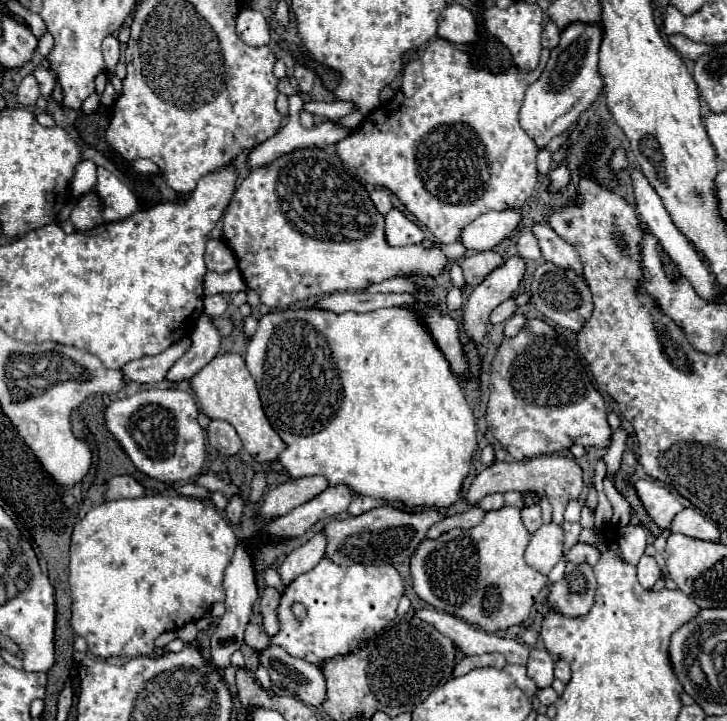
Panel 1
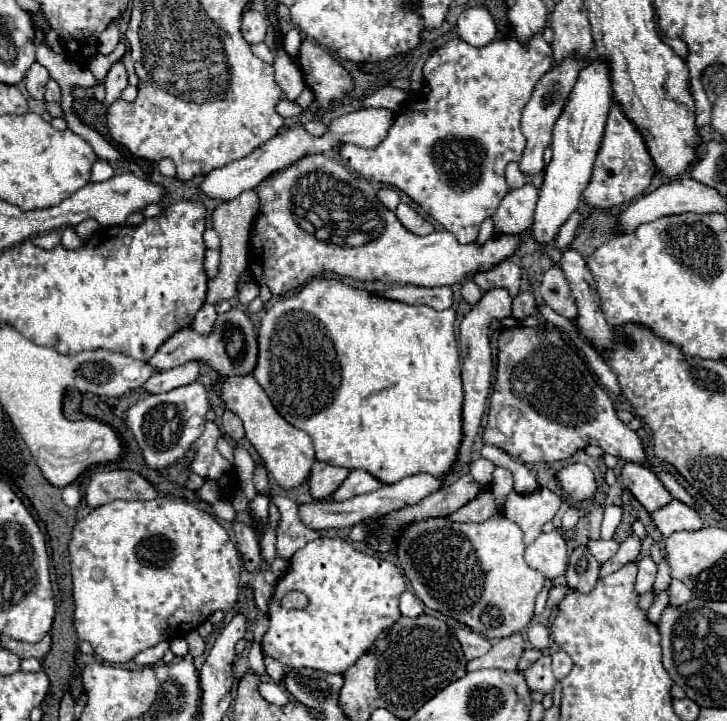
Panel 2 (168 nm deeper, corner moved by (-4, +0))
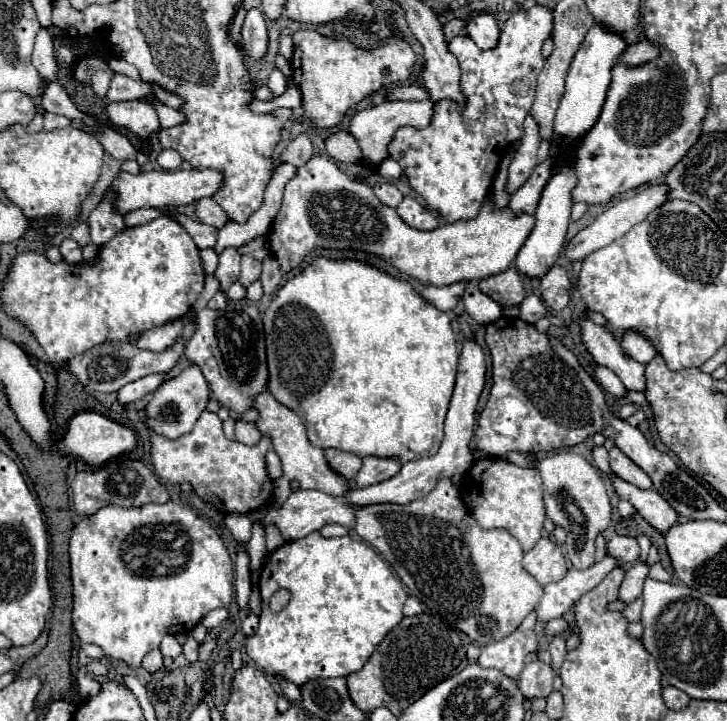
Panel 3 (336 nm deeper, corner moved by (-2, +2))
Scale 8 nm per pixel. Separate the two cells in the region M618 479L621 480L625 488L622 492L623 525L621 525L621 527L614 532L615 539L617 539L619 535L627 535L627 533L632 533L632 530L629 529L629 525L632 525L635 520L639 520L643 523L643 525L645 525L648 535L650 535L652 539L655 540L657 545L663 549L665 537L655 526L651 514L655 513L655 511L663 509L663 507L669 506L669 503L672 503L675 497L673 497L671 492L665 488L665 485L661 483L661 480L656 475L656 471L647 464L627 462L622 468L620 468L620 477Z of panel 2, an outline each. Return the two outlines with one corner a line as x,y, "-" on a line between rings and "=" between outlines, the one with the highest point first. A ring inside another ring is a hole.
627,462
620,468
618,479
650,514
669,506
675,499
661,483
656,471
647,464
=
624,488
622,492
623,506
622,506
622,518
623,525
615,531
615,539
619,537
619,535
627,535
627,533
632,533
632,530
629,529
629,525
632,525
635,520
639,520
645,525
646,532
648,535
655,540
657,545
664,548
665,537
662,535
661,531
657,529
655,523
651,517
651,514
645,509
645,507
641,506
641,503
633,497
630,491
627,488

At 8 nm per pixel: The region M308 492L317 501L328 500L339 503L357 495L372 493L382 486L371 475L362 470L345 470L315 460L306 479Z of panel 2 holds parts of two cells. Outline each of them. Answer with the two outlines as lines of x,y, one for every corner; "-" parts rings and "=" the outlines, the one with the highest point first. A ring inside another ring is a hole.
315,460
305,482
308,484
308,492
314,500
328,500
328,497
349,476
349,473
350,470
345,470
343,467
=
350,470
349,476
339,485
331,496
328,497
329,502
339,503
347,501
357,495
372,493
382,486
381,482
377,482
371,475
366,474
362,470

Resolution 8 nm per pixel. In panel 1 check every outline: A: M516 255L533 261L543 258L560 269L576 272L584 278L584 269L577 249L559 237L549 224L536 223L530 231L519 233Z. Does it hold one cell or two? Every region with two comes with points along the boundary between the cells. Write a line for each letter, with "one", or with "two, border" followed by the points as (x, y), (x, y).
A: two, border (529, 231), (536, 238), (542, 257)

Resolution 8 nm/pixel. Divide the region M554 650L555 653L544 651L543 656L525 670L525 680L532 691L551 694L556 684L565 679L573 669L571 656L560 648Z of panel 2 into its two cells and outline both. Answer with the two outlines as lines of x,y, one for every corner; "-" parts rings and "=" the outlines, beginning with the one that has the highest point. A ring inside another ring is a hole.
555,648
554,650
555,653
553,651
550,653
553,676
557,678
558,682
561,682
561,680
569,675
574,664
571,656
566,651
562,651
560,648
=
544,651
543,656
525,670
524,676
532,691
551,694
558,680
553,676
552,657
549,651

